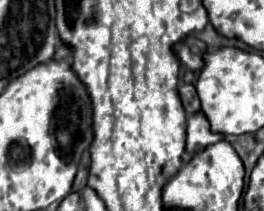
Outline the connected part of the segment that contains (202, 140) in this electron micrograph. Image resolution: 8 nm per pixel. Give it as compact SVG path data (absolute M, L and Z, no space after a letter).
M203 112L193 114L189 118L189 122L187 122L187 152L191 152L191 154L201 152L205 146L215 144L219 140L223 140L223 136L209 130L209 122Z

